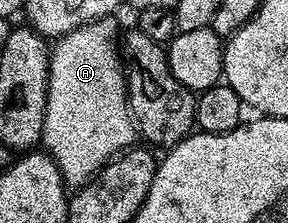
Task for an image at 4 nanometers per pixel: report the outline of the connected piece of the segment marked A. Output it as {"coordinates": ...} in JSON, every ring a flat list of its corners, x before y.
{"coordinates":[[92,21,78,27,59,38,50,49,42,145,68,187,85,185,112,158,119,157,125,149,133,148,135,141,132,140,137,140,138,137,136,122,132,120,132,110,128,107,126,73,122,68,122,57,118,52,118,33,116,37,116,25,113,21]]}

